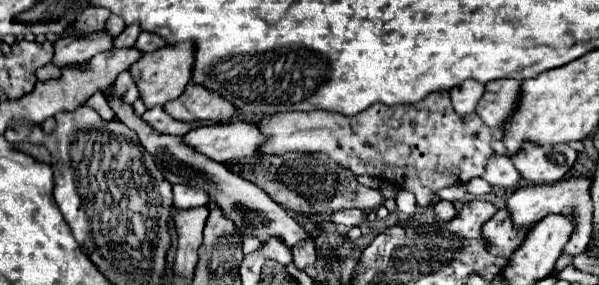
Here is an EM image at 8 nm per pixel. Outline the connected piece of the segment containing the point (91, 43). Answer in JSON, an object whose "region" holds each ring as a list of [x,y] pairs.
{"region":[[[105,31],[99,33],[91,33],[87,37],[73,37],[73,35],[65,35],[61,39],[57,39],[55,43],[55,55],[51,59],[53,65],[57,67],[67,67],[67,65],[77,65],[83,63],[87,59],[91,59],[93,55],[111,49],[111,37]]]}

